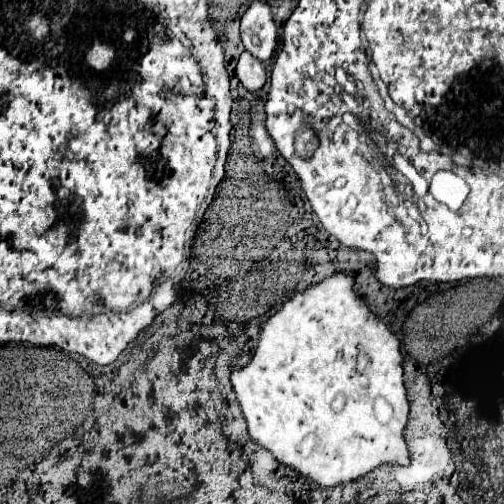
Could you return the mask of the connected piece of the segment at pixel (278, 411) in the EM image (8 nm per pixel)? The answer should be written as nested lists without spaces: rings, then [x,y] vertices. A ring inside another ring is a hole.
[[[336,271],[318,283],[310,283],[302,291],[294,291],[270,319],[258,325],[258,341],[250,361],[230,371],[230,381],[250,439],[268,449],[278,465],[296,471],[320,489],[334,489],[358,481],[386,463],[410,463],[404,439],[408,409],[394,407],[396,403],[398,407],[402,405],[402,387],[406,389],[400,339],[390,331],[392,315],[376,317],[365,301],[360,301],[354,293],[354,277],[346,271]],[[382,411],[390,413],[390,419],[382,419]]]

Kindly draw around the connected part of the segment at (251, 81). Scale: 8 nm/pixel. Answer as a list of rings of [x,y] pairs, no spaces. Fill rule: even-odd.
[[[242,51],[238,65],[236,65],[236,77],[242,81],[242,85],[250,91],[258,91],[266,83],[266,71],[260,59],[256,59],[252,53]]]

